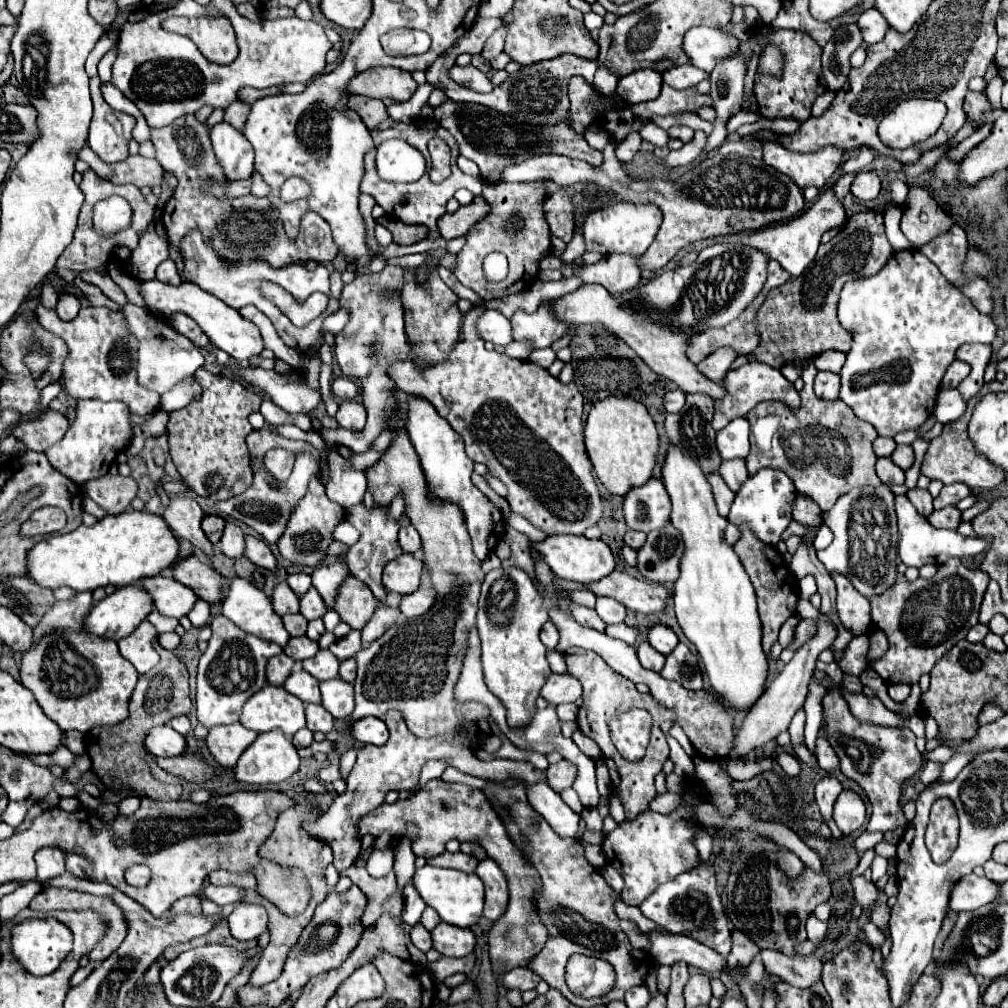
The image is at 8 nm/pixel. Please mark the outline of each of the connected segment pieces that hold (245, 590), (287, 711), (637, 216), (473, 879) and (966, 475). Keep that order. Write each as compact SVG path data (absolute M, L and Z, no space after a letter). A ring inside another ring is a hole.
M245 579L231 581L229 593L221 603L221 613L255 637L273 641L281 647L289 641L289 633L281 617L273 611L271 599Z
M265 685L243 705L241 723L255 733L281 729L287 737L293 737L305 727L305 707L283 687Z
M619 203L619 205L613 205L609 209L595 211L585 219L585 225L583 225L587 251L601 251L603 255L628 253L634 256L641 256L647 251L651 241L655 239L655 233L659 231L661 221L663 221L661 211L655 205ZM627 229L631 229L631 231L627 231Z
M425 865L415 871L413 885L423 897L423 901L429 907L433 907L445 923L451 923L457 927L471 927L479 921L483 913L483 883L475 873L463 873L455 869Z
M977 395L971 397L971 401L967 401L965 415L959 417L957 421L953 421L953 423L945 423L943 425L943 433L929 443L929 449L927 449L925 459L921 463L921 473L925 477L939 479L943 483L957 483L957 481L961 481L961 483L965 483L965 485L969 485L973 489L993 489L993 487L997 487L1003 481L1003 477L1005 477L1003 469L999 469L995 463L987 461L983 455L975 453L975 449L971 445L971 439L967 437L969 417L971 417L973 407L975 407L977 401L979 401Z

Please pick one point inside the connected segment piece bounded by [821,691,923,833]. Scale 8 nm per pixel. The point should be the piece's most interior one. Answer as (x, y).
(878, 758)

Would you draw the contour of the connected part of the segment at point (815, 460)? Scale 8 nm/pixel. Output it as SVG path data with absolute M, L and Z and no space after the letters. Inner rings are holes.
M813 363L803 365L801 378L804 381L804 387L801 390L801 409L797 413L791 413L787 407L775 401L761 401L753 409L755 417L765 417L765 415L779 417L781 437L773 439L773 445L769 451L761 451L757 445L751 445L751 451L745 457L745 463L747 463L749 475L755 475L763 467L771 467L787 473L795 489L811 497L825 513L835 505L835 501L843 493L849 493L855 487L879 485L881 481L875 475L877 457L871 447L877 437L875 427L867 421L857 419L855 413L843 401L819 399L813 391L816 374L817 368Z

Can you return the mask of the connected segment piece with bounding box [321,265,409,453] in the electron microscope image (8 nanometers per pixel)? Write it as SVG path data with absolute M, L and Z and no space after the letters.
M387 265L379 273L357 275L353 283L343 287L339 303L349 309L351 319L341 333L335 335L335 363L347 377L361 381L361 397L367 409L367 423L361 433L351 433L349 429L329 431L323 429L321 437L331 443L341 443L353 453L365 453L371 449L373 441L387 429L393 411L399 407L395 399L395 383L387 377L387 365L391 361L401 361L409 357L409 343L403 329L403 311L397 297L383 297L383 293L401 293L403 287L403 269L397 265Z

